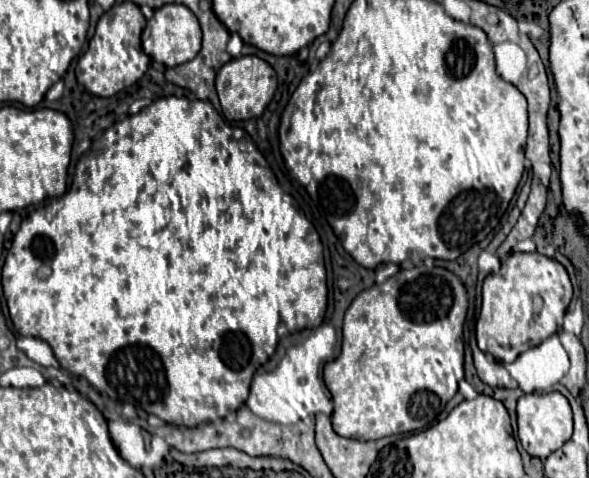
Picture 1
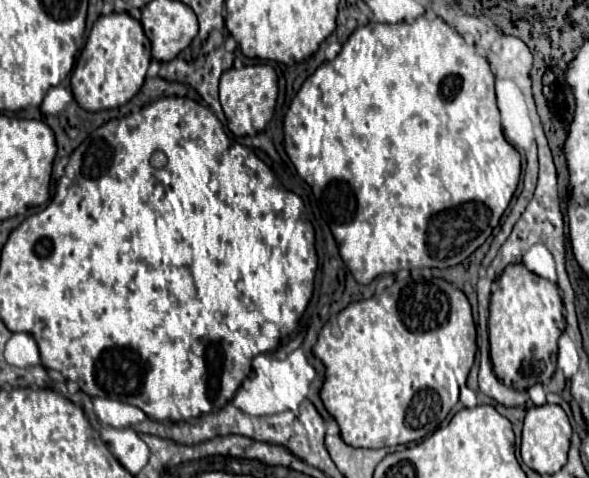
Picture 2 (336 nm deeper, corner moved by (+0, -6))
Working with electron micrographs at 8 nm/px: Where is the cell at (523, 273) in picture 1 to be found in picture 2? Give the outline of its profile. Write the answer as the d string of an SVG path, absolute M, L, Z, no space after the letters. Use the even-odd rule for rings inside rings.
M521 263L505 267L489 305L489 343L495 375L517 391L537 383L547 385L557 369L557 339L563 329L565 317L559 287L531 273Z

